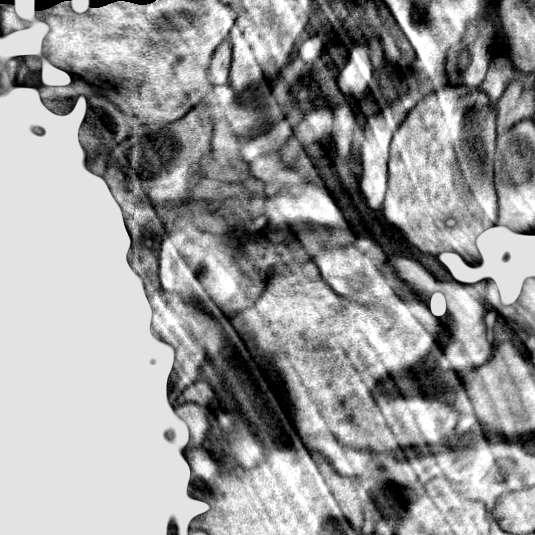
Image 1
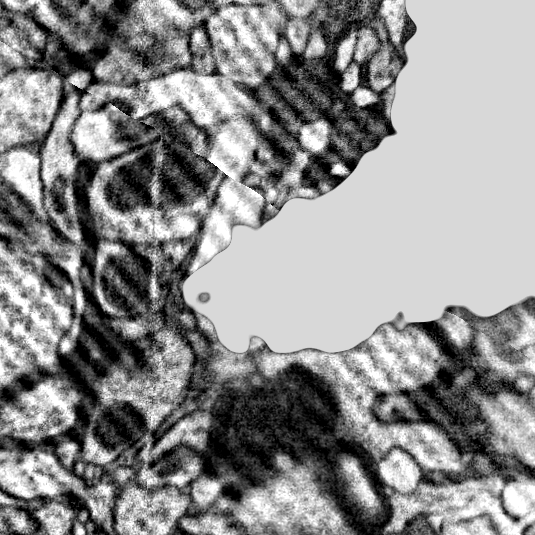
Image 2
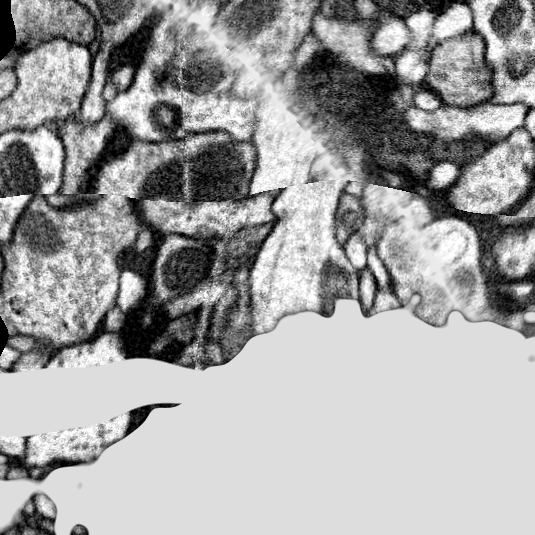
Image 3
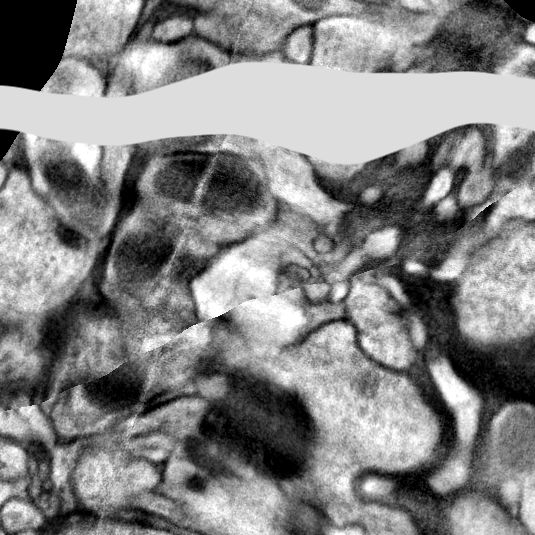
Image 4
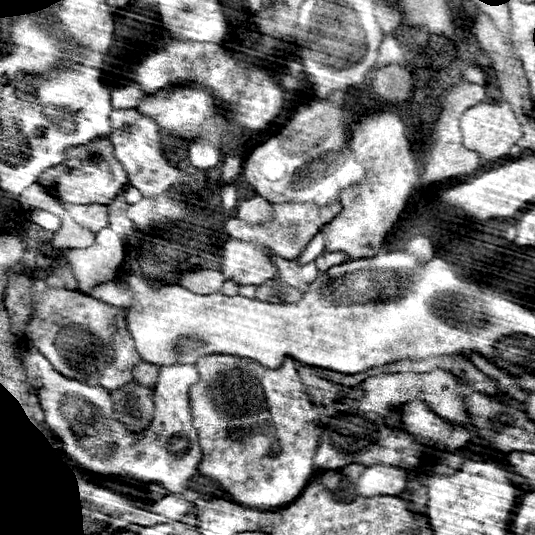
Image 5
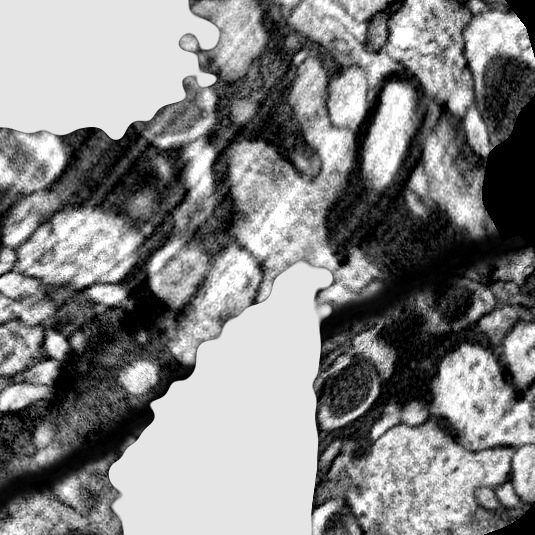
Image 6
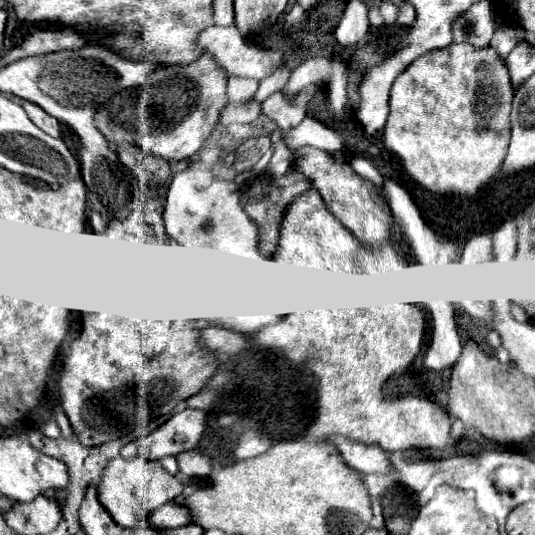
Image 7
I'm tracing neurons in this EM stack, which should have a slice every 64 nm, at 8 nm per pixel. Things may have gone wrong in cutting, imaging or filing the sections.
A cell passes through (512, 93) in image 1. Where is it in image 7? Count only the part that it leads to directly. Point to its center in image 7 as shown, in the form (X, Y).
(524, 61)

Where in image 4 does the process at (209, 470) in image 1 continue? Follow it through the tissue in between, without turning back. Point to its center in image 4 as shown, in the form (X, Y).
(179, 468)

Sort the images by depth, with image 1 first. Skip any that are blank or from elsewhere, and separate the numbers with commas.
1, 7, 4, 2, 6, 3, 5

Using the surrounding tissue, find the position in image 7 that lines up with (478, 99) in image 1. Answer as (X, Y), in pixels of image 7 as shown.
(487, 54)

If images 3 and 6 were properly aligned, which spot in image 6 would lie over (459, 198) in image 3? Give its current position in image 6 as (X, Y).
(113, 261)

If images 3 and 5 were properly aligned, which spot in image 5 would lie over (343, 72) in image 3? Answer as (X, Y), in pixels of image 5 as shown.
(126, 264)

